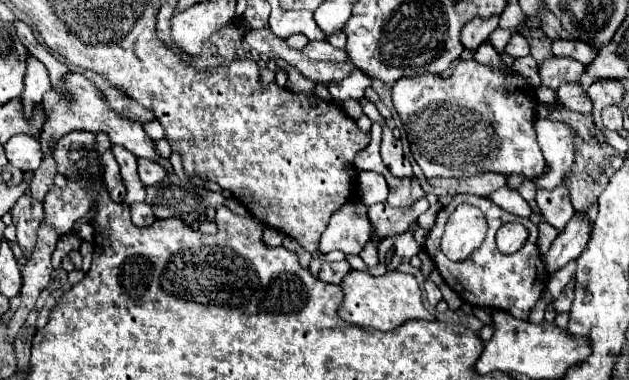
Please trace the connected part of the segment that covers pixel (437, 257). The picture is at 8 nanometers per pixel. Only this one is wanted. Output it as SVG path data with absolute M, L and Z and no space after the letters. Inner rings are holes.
M463 195L461 201L451 201L449 205L445 205L437 219L435 219L435 225L429 229L429 235L427 235L427 241L425 241L425 251L431 255L435 267L439 269L441 277L445 279L447 285L453 287L453 291L457 291L461 295L461 299L465 303L471 303L471 305L481 305L481 307L491 307L491 309L503 309L507 313L511 313L513 317L519 317L519 319L527 319L527 313L531 311L531 307L539 301L539 297L543 295L543 291L547 289L547 281L549 281L549 273L547 273L547 267L541 259L541 253L537 249L537 227L529 221L529 219L521 219L521 217L515 217L511 215L509 211L503 211L499 209L491 199L487 197L479 197L479 195ZM459 203L469 203L469 205L475 205L483 211L487 223L489 223L489 231L487 231L487 237L483 241L483 245L473 251L467 259L463 261L449 261L439 243L441 243L441 235L443 235L443 227L451 215L451 211L455 211L455 207ZM511 221L521 221L525 227L529 227L529 241L527 241L527 247L535 245L535 250L519 250L512 255L503 255L499 253L497 245L495 245L495 233L497 229L503 225L503 223L511 223Z

